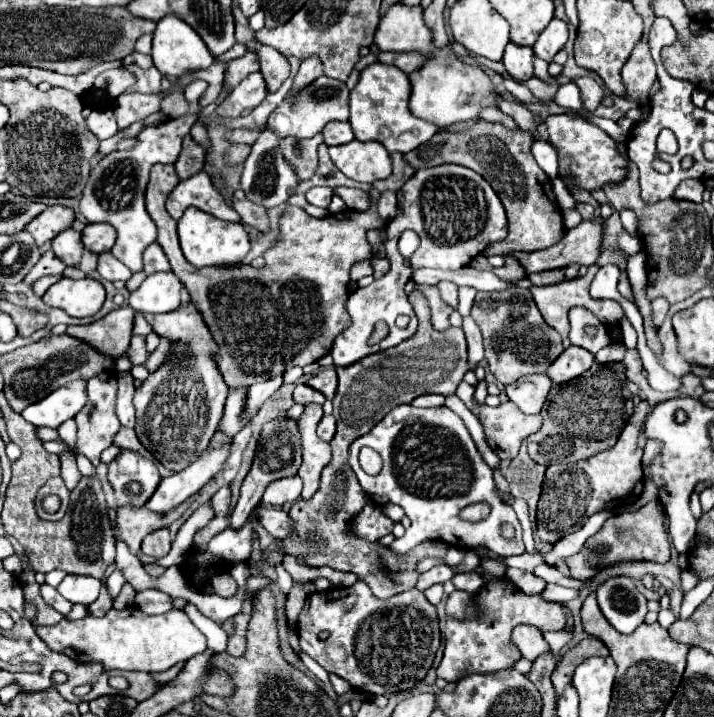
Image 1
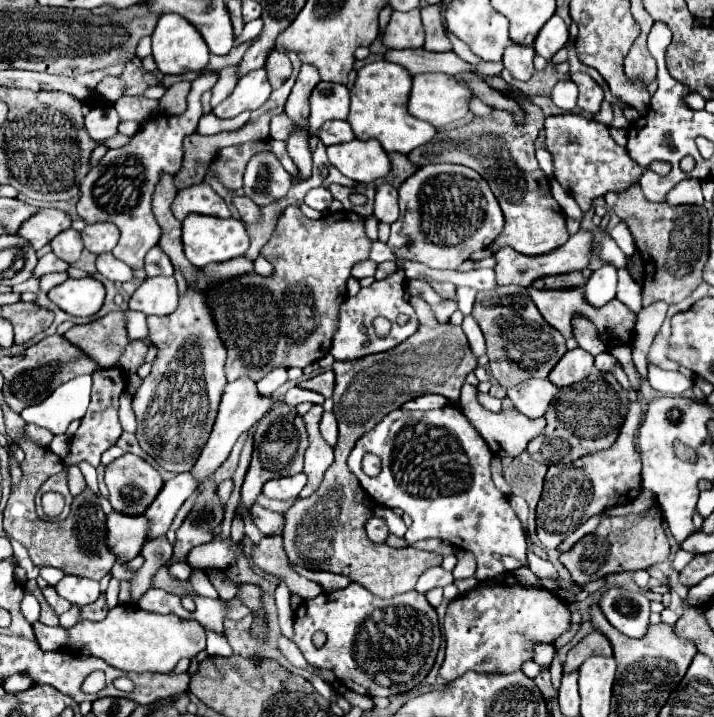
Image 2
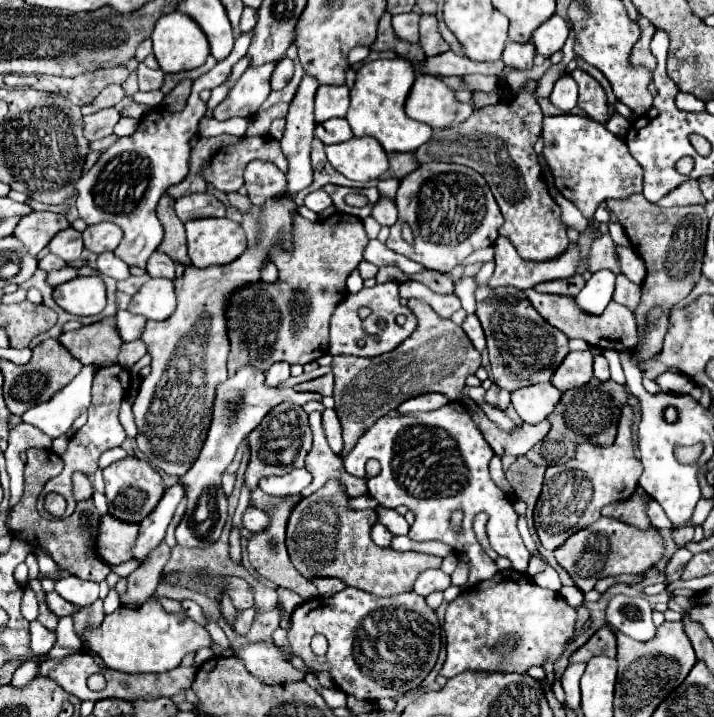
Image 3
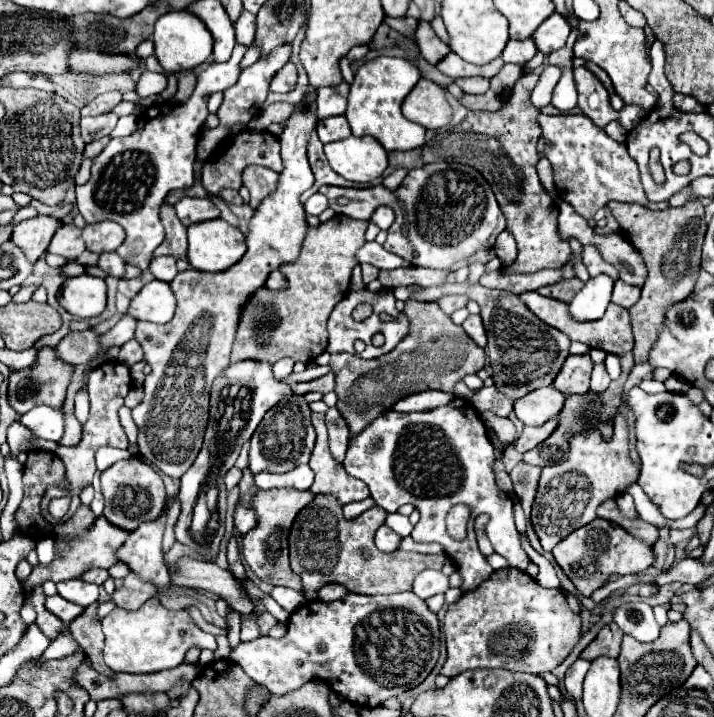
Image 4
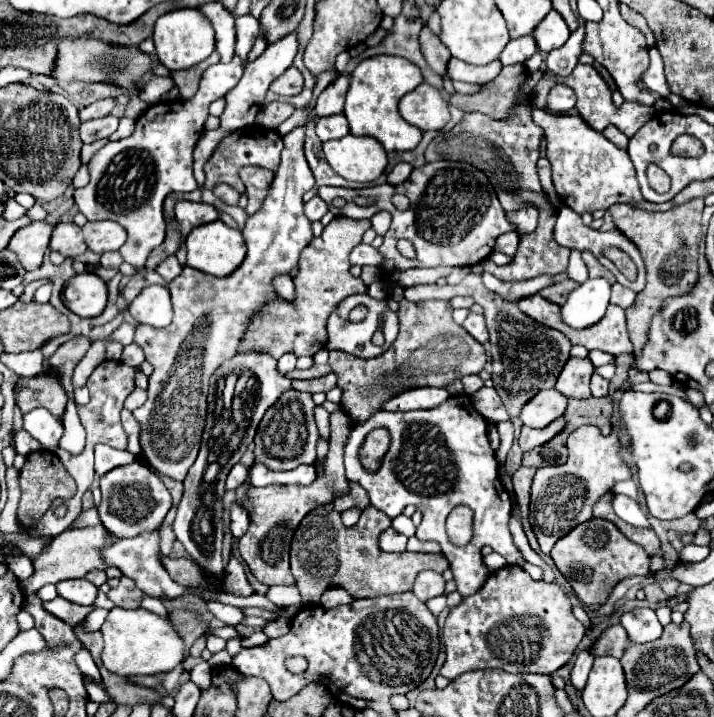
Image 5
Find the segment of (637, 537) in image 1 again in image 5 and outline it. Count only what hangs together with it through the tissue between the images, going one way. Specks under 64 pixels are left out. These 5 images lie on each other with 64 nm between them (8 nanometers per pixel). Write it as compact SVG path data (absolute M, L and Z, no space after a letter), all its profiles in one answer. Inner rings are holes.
M592 518L560 538L550 556L584 604L602 606L620 580L646 576L650 572L650 556L644 552L644 548L632 544L612 522L600 518Z

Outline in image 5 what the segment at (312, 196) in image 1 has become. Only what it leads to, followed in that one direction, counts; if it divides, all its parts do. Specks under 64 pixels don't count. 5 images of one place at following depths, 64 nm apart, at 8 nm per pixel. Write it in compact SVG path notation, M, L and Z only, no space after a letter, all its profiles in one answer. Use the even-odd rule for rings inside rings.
M314 196L310 202L304 204L304 214L310 222L318 222L326 212L328 212L328 208L326 208L324 200L320 200L318 196Z

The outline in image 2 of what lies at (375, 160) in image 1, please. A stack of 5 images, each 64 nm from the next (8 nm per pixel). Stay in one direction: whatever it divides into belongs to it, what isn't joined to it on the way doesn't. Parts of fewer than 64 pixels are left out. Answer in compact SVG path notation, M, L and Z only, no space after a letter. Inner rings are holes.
M350 140L326 148L330 162L348 178L370 184L390 172L390 160L376 140Z

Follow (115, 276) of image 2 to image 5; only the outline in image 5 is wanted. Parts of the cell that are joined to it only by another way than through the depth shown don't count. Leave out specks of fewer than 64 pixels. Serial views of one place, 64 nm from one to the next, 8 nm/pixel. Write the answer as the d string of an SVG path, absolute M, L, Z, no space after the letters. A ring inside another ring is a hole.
M104 252L100 258L100 266L104 266L104 268L120 268L122 262L124 260L122 260L120 252Z

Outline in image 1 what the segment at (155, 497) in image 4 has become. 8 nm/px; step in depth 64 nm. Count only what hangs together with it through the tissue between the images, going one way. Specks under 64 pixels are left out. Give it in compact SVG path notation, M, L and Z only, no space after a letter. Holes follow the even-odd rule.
M122 450L108 464L108 482L114 488L118 506L142 508L160 484L158 468L138 452Z

